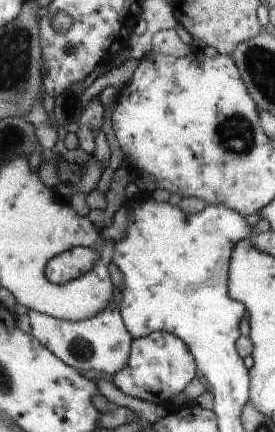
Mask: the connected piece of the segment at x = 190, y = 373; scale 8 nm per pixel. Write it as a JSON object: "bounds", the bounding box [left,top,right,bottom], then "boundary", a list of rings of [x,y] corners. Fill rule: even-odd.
{"bounds":[113,331,197,405],"boundary":[[[155,331],[138,339],[132,339],[130,355],[125,368],[113,375],[113,384],[133,398],[163,405],[170,398],[183,392],[197,376],[197,365],[189,349],[180,338],[168,332]]]}

